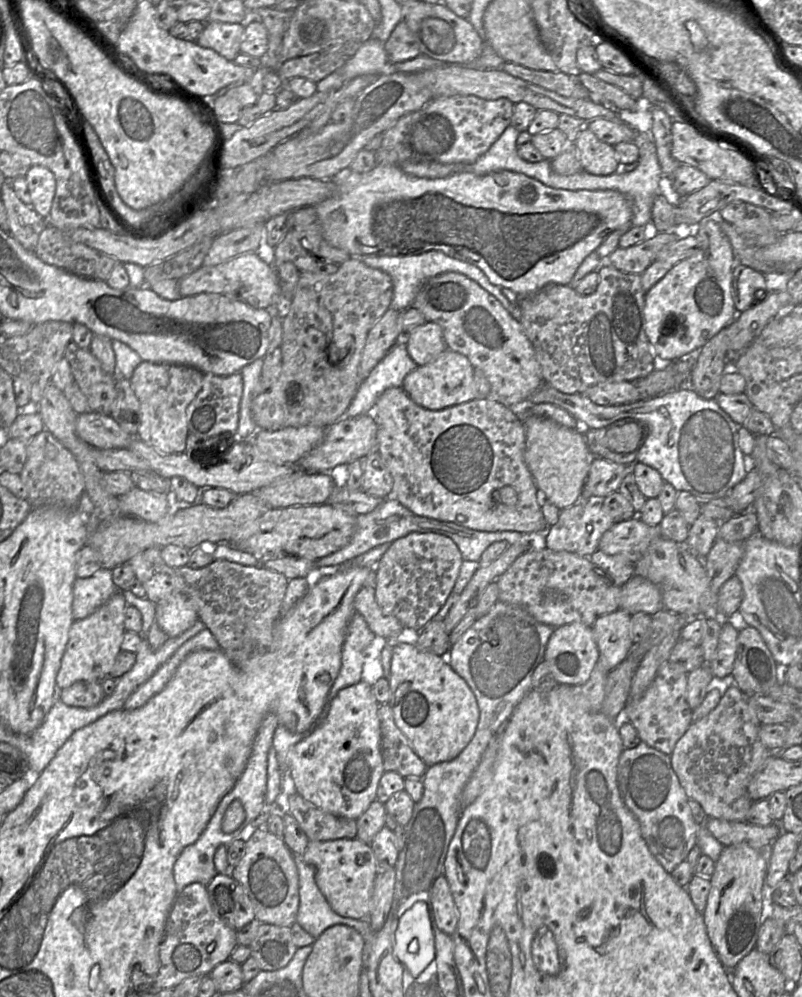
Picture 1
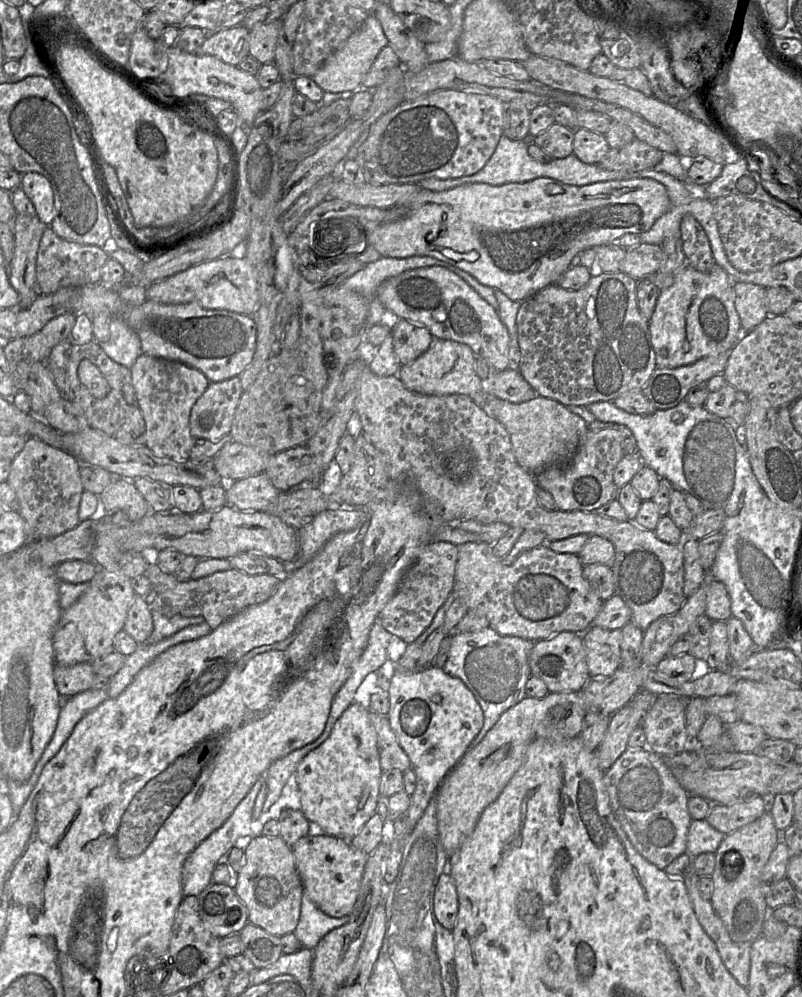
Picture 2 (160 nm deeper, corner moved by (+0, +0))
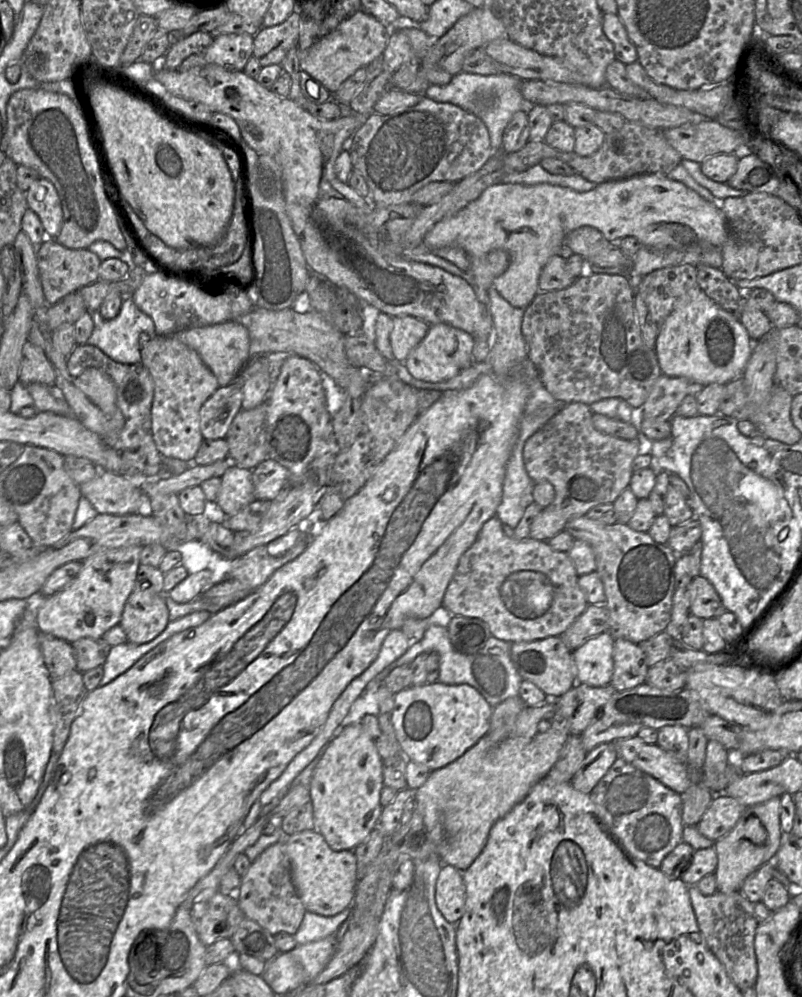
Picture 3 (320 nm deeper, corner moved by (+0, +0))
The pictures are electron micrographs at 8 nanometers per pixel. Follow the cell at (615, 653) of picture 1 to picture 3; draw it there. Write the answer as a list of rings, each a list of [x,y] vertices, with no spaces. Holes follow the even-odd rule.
[[[603,632],[588,639],[573,652],[577,683],[602,687],[611,683],[614,673],[615,638]]]

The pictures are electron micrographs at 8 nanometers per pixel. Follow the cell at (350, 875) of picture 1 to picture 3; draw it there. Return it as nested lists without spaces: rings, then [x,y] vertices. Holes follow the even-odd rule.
[[[316,830],[285,836],[283,841],[292,865],[293,882],[306,911],[335,916],[351,906],[358,883],[357,858],[353,850],[332,850]]]

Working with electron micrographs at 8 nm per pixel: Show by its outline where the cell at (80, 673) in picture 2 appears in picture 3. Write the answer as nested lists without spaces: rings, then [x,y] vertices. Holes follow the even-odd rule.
[[[40,633],[39,646],[52,680],[59,679],[77,668],[71,643]]]

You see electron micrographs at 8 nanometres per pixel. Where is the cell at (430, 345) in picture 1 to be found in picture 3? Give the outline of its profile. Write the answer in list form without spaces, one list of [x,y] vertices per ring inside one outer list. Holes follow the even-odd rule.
[[[413,316],[394,317],[390,335],[394,360],[403,363],[425,337],[429,328],[429,324]]]

